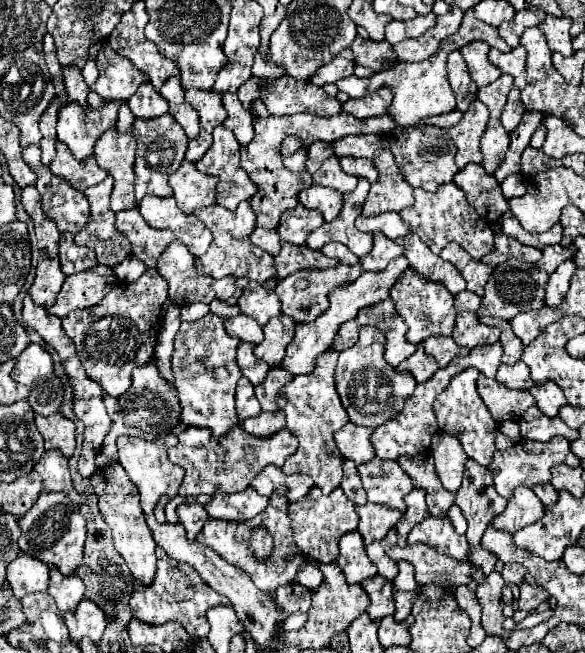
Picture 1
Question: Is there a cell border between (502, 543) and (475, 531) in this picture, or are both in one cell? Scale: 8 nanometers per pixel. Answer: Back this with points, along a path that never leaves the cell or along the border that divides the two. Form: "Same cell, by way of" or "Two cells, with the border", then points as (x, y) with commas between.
Two cells, with the border (490, 526), (487, 527), (485, 534), (480, 540), (480, 544), (489, 553), (496, 555), (499, 564)

